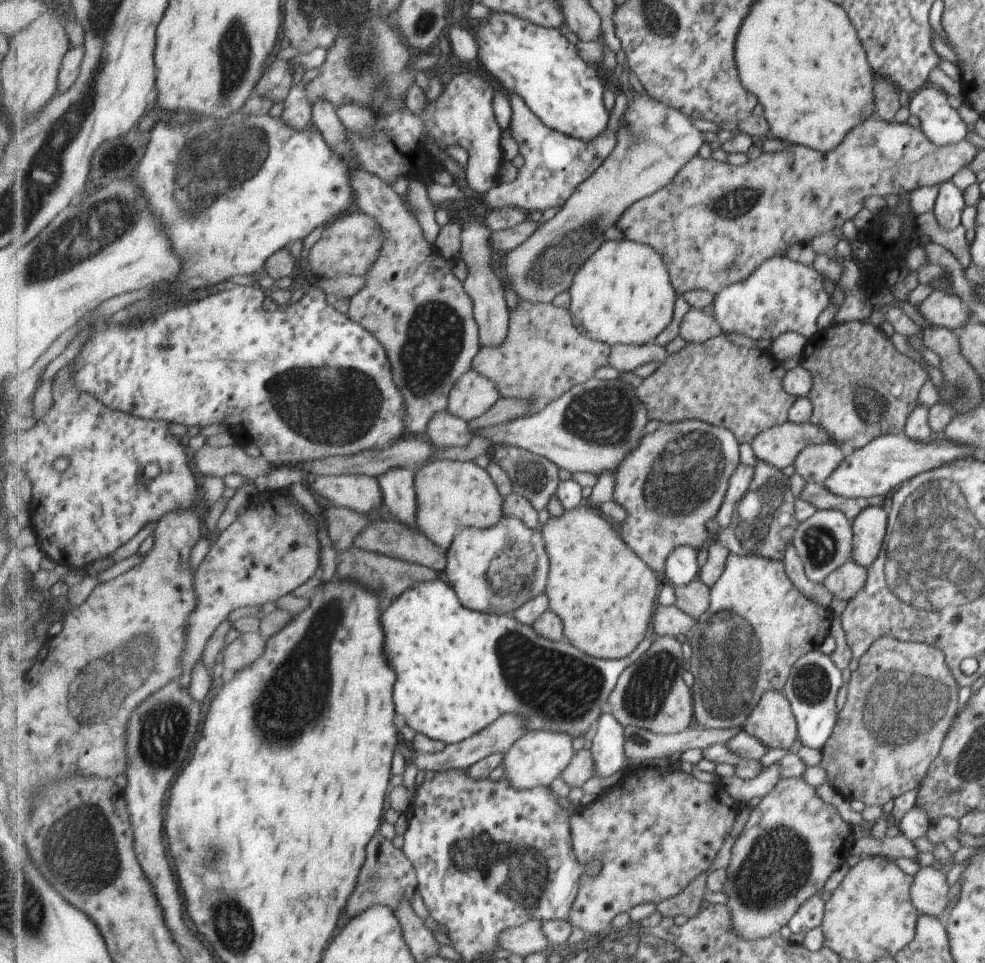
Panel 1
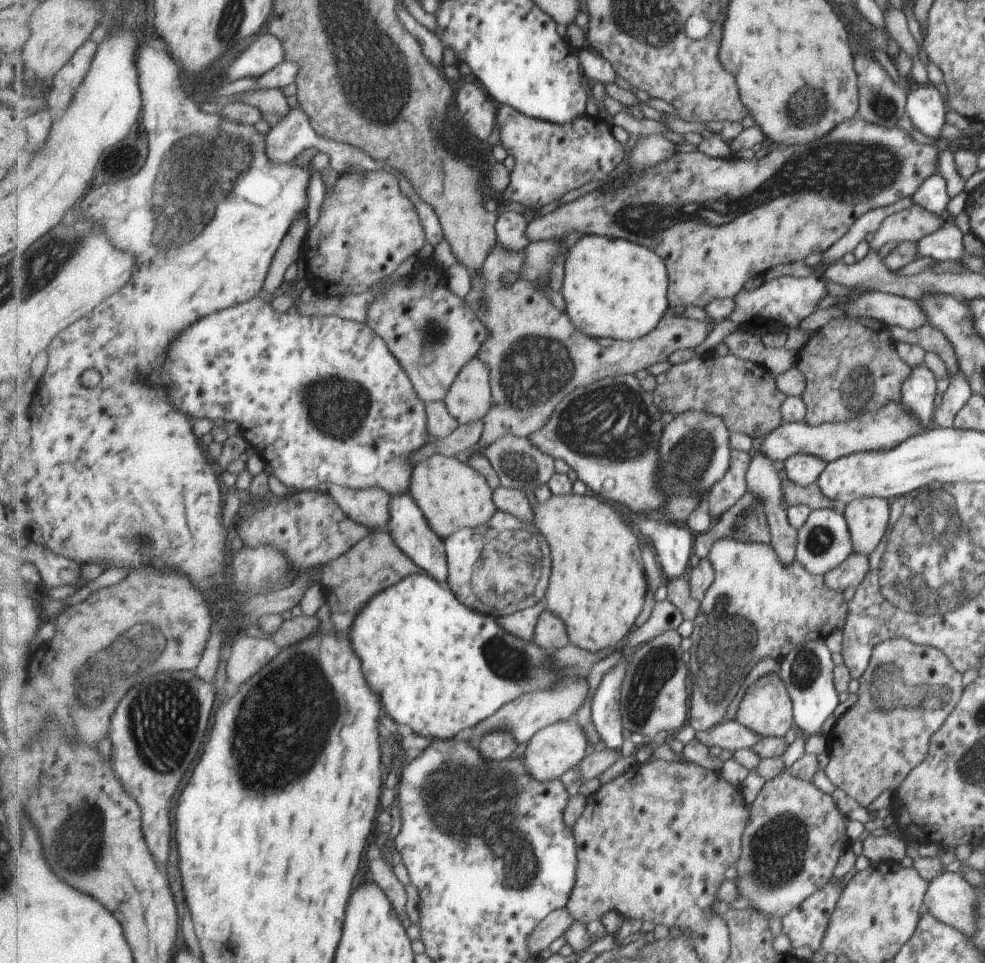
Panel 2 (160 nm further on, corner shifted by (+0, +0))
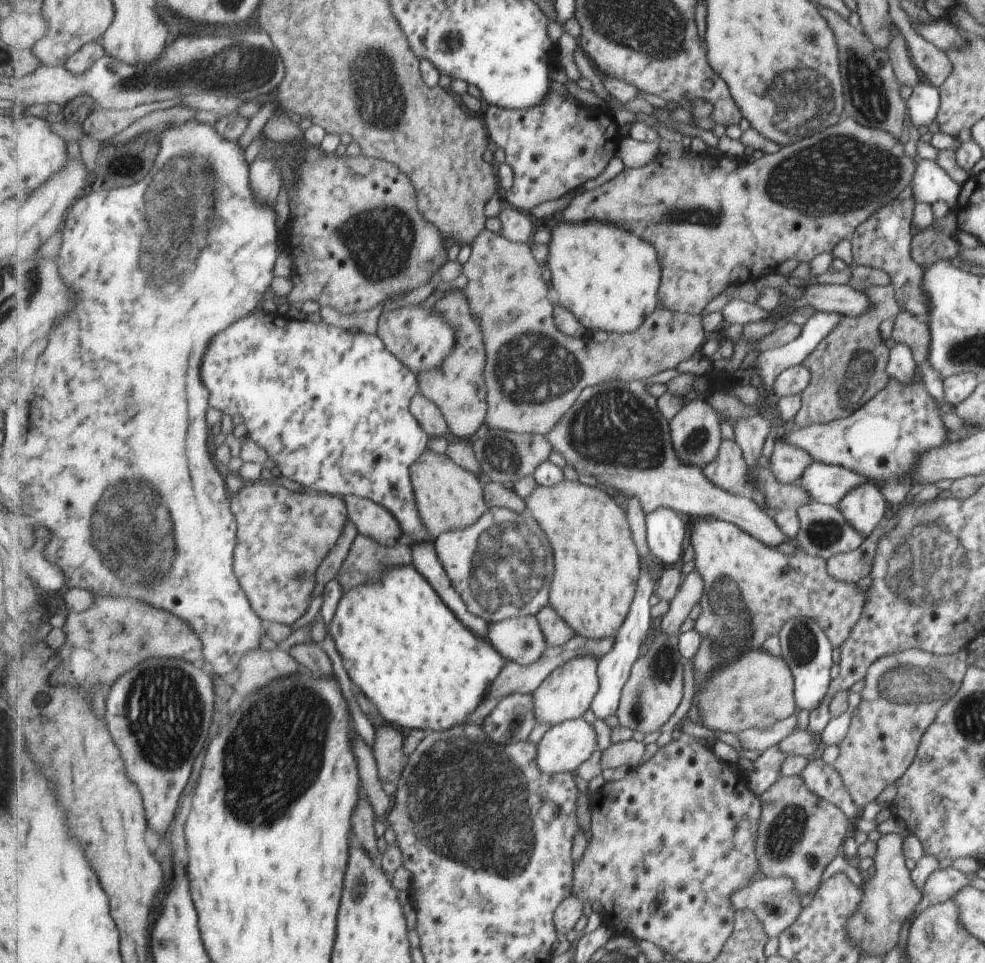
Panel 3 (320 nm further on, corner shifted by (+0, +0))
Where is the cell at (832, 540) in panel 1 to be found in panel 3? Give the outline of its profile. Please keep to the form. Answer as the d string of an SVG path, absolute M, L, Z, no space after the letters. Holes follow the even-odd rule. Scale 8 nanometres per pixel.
M809 500L809 502L797 508L795 514L798 518L799 530L793 541L797 548L801 548L805 554L817 555L826 561L834 554L852 551L863 542L864 536L857 533L850 524L847 524L836 507Z

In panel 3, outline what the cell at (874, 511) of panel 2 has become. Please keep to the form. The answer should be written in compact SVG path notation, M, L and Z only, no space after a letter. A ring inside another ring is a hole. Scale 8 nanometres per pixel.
M865 481L841 498L835 507L847 524L865 538L873 529L880 529L885 524L885 518L889 518L889 505L879 487Z

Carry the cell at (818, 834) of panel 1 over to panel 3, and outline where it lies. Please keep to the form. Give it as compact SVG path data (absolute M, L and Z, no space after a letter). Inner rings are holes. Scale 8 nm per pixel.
M800 776L779 777L761 796L760 828L756 830L756 858L759 859L761 872L768 877L787 877L792 880L794 891L800 898L813 891L819 882L825 866L835 858L839 844L847 834L849 820L845 814L830 802L813 794Z

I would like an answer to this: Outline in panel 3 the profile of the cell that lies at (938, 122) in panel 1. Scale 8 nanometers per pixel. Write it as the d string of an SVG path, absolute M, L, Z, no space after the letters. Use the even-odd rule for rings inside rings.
M917 83L906 101L908 120L913 126L927 126L931 120L936 118L940 106L940 93L932 84Z

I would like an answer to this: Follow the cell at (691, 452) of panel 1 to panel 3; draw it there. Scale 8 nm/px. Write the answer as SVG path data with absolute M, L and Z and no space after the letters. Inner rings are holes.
M700 397L687 401L677 412L677 416L670 420L674 448L677 451L677 458L682 463L699 467L701 470L702 466L717 458L721 442L717 413L709 402Z

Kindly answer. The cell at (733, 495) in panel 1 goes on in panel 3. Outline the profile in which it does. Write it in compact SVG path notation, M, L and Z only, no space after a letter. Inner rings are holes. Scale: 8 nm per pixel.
M729 439L720 442L717 458L701 468L709 482L729 494L738 495L748 495L750 490L746 484L746 470L740 446Z

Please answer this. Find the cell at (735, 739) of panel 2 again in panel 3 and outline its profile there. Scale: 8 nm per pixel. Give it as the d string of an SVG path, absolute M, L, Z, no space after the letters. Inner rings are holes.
M793 715L764 729L749 727L749 730L742 730L737 738L742 749L762 752L770 746L777 745L780 740L797 730L795 726L797 726L797 717Z

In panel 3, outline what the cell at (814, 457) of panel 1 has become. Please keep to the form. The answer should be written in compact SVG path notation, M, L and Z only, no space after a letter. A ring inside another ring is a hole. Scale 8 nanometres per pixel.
M776 439L768 461L769 470L772 471L773 476L780 483L790 485L799 481L801 473L812 458L807 451L781 439Z

